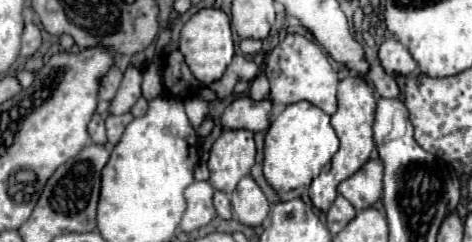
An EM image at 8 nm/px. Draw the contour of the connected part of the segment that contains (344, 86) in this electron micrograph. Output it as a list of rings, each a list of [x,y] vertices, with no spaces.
[[[349,74],[347,78],[343,78],[339,82],[337,100],[339,100],[339,108],[331,116],[331,126],[335,128],[335,134],[337,134],[341,146],[339,146],[339,152],[331,160],[331,168],[327,172],[321,172],[311,182],[311,188],[309,188],[309,198],[311,198],[313,206],[321,212],[327,212],[329,206],[333,204],[333,200],[337,196],[337,184],[347,180],[351,174],[355,174],[369,160],[369,154],[375,148],[375,140],[373,140],[373,122],[375,122],[375,110],[377,110],[375,88],[371,84],[367,84],[365,78],[361,78],[357,74]]]

